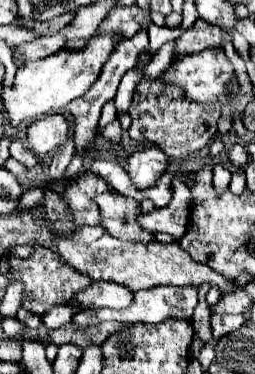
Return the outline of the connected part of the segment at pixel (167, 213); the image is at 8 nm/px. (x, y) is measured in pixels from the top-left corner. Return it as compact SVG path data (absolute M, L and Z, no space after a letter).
M176 181L176 193L172 195L172 201L166 207L160 207L152 213L140 215L140 225L152 233L170 233L176 241L180 241L180 235L186 235L188 231L188 215L192 211L192 195L190 191Z

